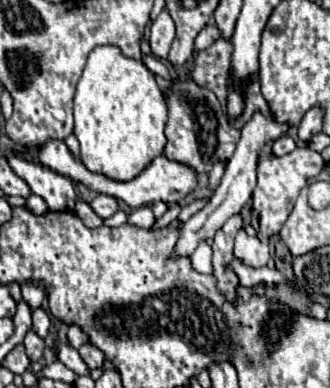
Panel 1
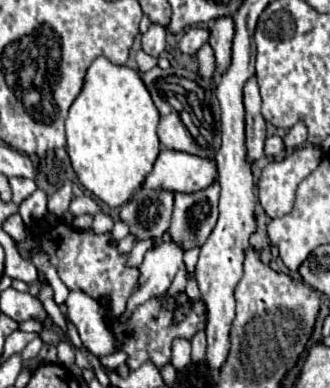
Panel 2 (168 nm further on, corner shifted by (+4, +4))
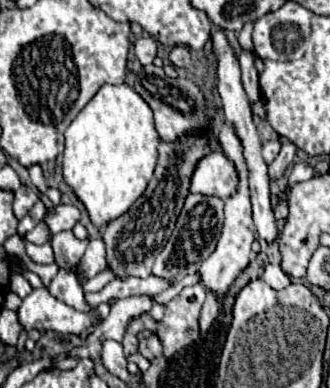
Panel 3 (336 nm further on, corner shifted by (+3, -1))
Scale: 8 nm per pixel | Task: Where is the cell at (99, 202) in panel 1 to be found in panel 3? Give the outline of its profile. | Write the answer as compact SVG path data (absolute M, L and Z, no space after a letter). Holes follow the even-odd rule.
M56 205L42 217L42 223L48 227L52 235L72 229L80 219L80 211L74 205Z

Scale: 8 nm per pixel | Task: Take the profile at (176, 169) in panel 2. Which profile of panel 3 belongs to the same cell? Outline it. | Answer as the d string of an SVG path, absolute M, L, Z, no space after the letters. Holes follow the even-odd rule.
M214 151L198 163L190 185L192 193L214 195L220 199L232 197L236 189L238 189L236 167L222 151Z

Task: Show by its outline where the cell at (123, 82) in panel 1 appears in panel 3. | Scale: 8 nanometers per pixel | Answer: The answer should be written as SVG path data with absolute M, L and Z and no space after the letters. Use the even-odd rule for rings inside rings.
M126 83L122 85L102 85L100 91L90 99L90 103L78 113L78 117L66 129L66 149L62 159L62 175L66 185L84 203L94 227L102 227L120 215L124 215L132 203L146 191L148 181L154 175L158 159L158 133L154 131L154 117L148 103Z

